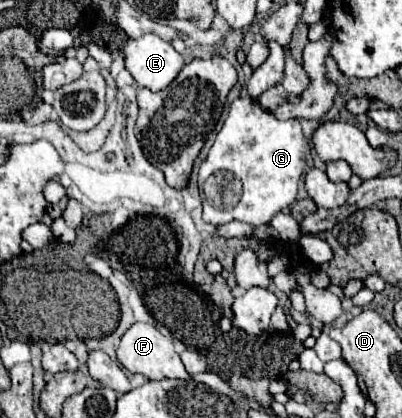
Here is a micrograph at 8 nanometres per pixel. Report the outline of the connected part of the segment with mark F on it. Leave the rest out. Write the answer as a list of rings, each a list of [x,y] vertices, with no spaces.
[[[135,322],[121,338],[121,344],[117,348],[117,360],[123,364],[129,372],[139,372],[149,380],[163,380],[163,378],[183,378],[187,380],[189,374],[179,358],[179,354],[173,348],[173,340],[169,336],[163,336],[155,326]]]

